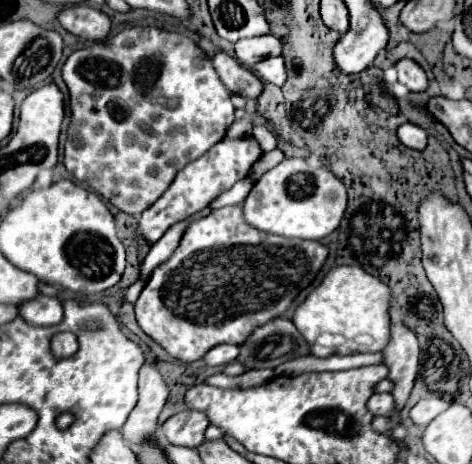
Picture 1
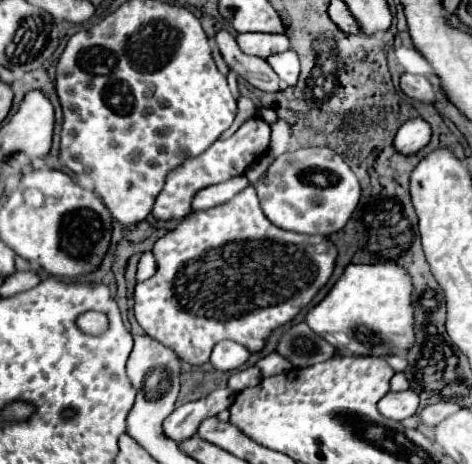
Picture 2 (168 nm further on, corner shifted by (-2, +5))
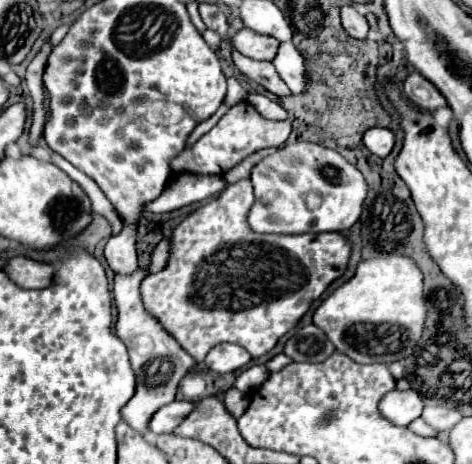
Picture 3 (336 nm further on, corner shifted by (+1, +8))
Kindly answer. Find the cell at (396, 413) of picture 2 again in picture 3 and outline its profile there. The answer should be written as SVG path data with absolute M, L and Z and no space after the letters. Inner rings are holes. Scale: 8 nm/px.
M390 390L380 400L380 414L396 426L408 426L422 414L422 398L416 390Z

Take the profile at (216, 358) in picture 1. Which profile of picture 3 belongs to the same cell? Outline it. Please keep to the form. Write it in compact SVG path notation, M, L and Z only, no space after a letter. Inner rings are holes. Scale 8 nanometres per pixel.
M224 342L224 344L216 344L216 346L208 352L208 356L206 356L206 366L208 366L212 372L226 374L226 372L232 372L232 370L238 370L238 368L246 366L250 360L252 360L252 356L250 356L242 346Z

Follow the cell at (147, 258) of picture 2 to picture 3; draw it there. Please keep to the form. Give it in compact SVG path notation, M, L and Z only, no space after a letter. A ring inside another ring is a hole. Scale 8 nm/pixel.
M162 238L162 240L154 246L154 250L150 252L150 264L148 264L150 274L160 272L160 270L166 266L166 260L168 260L168 250L170 250L170 246L168 246L168 238Z

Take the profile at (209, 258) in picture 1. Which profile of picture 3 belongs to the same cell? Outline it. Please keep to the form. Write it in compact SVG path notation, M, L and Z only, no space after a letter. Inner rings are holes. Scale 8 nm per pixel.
M250 180L228 184L220 196L174 226L166 268L162 272L148 274L140 284L146 312L156 318L196 362L204 362L208 350L220 342L240 344L254 358L264 356L306 314L310 304L318 300L322 292L346 270L350 258L350 244L346 238L334 232L290 236L256 234L248 224L250 202L254 202Z

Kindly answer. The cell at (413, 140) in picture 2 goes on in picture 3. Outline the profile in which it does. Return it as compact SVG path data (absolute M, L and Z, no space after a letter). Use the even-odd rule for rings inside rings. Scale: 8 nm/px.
M372 128L364 134L366 148L380 158L386 158L392 152L394 142L396 142L396 134L388 128Z

